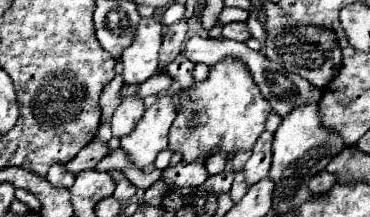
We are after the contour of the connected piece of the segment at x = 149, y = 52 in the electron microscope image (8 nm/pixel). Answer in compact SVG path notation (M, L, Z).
M155 17L141 19L135 41L121 55L123 79L127 85L139 85L157 71L157 55L161 49L161 23Z

